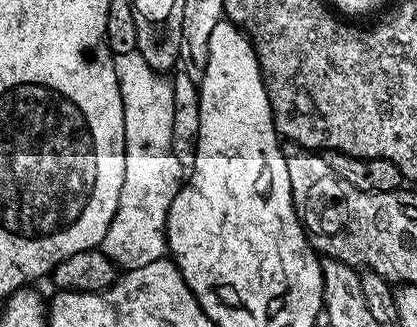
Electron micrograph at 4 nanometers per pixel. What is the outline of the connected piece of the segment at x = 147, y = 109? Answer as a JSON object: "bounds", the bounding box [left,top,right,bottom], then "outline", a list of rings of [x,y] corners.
{"bounds":[99,50,186,271],"outline":[[[137,50],[115,56],[114,62],[124,110],[126,177],[122,177],[122,193],[118,193],[118,209],[110,221],[110,229],[106,229],[106,237],[102,237],[99,250],[103,251],[106,257],[110,257],[110,261],[115,263],[117,268],[133,271],[142,269],[142,265],[150,265],[150,261],[158,261],[169,254],[168,238],[164,232],[166,217],[170,213],[170,205],[174,205],[174,197],[178,197],[186,178],[186,169],[172,152],[174,93],[171,82],[161,72],[155,71],[148,65],[146,57],[142,57]]]}

